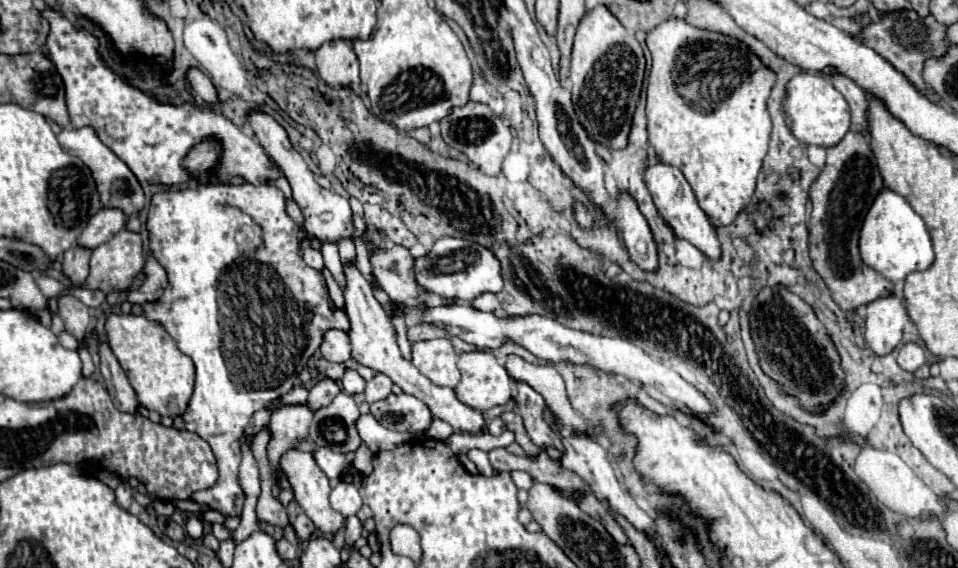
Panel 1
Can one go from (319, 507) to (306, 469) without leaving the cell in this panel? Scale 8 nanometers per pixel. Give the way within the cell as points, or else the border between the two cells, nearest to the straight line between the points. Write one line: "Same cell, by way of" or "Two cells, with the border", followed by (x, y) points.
Same cell, by way of (311, 488)

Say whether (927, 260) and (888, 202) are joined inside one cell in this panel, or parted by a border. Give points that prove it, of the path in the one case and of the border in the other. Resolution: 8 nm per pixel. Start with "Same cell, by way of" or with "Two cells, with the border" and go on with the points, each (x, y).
Same cell, by way of (923, 253)

